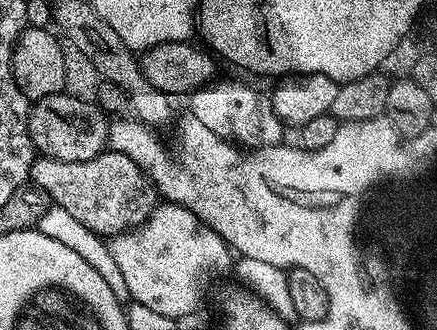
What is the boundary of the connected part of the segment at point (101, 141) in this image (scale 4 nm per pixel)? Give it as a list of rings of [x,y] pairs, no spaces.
[[[65,92],[51,94],[31,103],[28,111],[28,135],[32,137],[33,147],[45,158],[57,158],[67,162],[90,160],[103,154],[108,146],[108,131],[110,129],[109,115],[105,114],[95,101],[78,99]]]

